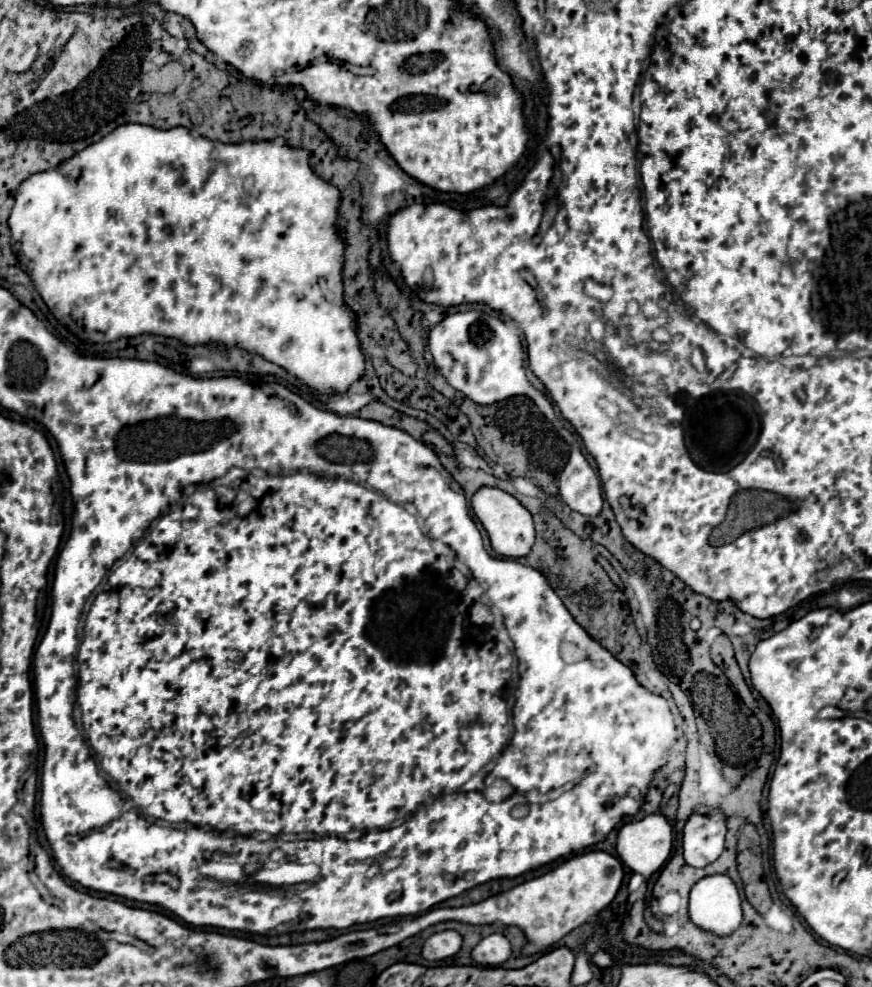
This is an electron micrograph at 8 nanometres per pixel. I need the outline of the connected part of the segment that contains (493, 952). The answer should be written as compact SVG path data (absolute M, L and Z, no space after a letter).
M502 935L500 937L486 937L474 947L472 959L484 967L498 967L510 957L508 945L510 943L506 943L506 937L502 937Z

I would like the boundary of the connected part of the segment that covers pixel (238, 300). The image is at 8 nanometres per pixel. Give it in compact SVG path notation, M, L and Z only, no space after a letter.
M120 125L98 143L86 147L82 153L64 161L60 167L36 173L18 187L16 203L8 219L12 231L12 249L20 265L34 279L36 289L42 295L48 309L52 311L52 315L84 341L108 343L120 337L154 333L154 335L176 337L186 345L196 345L196 343L238 345L242 349L258 353L266 361L284 367L290 375L298 377L316 391L342 393L350 387L350 383L354 383L364 373L364 355L360 351L360 343L352 327L354 313L342 301L340 275L344 261L344 243L340 239L340 233L334 229L340 191L334 185L322 181L310 169L308 159L310 159L308 151L288 147L284 139L260 141L260 143L225 144L210 141L206 137L192 137L188 129L182 127L158 131L148 125Z

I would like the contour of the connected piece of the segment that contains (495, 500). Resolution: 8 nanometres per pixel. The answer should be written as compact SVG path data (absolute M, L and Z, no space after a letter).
M480 487L472 497L472 511L478 517L478 521L484 525L492 549L502 557L524 557L530 553L534 545L534 523L532 515L506 491L496 487Z

